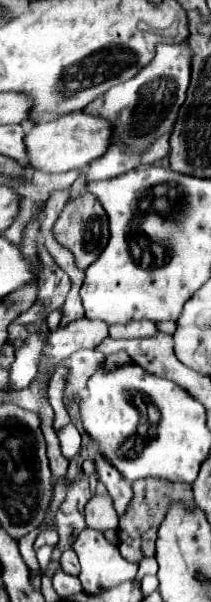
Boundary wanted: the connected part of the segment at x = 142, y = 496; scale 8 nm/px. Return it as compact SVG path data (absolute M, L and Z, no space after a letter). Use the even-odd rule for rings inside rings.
M141 479L133 483L133 499L131 499L131 507L127 507L127 513L119 517L119 551L121 555L131 561L131 563L141 563L141 559L145 557L153 557L155 555L155 539L157 539L157 525L163 521L163 505L169 499L169 493L173 491L175 501L181 501L183 505L185 501L185 491L189 491L189 507L193 509L193 491L191 491L191 483L163 483L161 479Z

